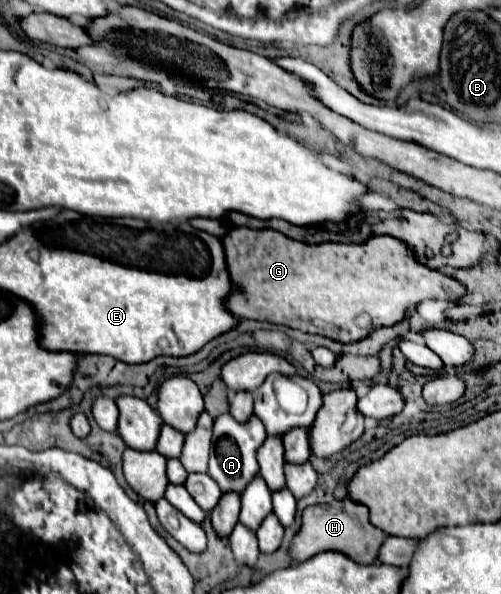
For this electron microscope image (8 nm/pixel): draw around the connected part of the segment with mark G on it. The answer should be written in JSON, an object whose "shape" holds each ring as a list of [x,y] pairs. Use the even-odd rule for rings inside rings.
{"shape":[[[234,227],[224,235],[222,245],[230,281],[234,285],[230,297],[226,299],[226,309],[234,317],[270,321],[276,325],[300,329],[304,333],[324,335],[342,343],[358,341],[372,329],[396,325],[398,321],[404,319],[404,309],[408,309],[408,305],[418,305],[426,299],[456,301],[466,293],[464,285],[460,285],[456,279],[420,265],[412,257],[408,245],[392,237],[370,237],[360,245],[346,245],[346,243],[308,245],[284,237],[274,229],[254,231],[248,227]],[[362,317],[370,319],[370,327],[360,327]]]}

